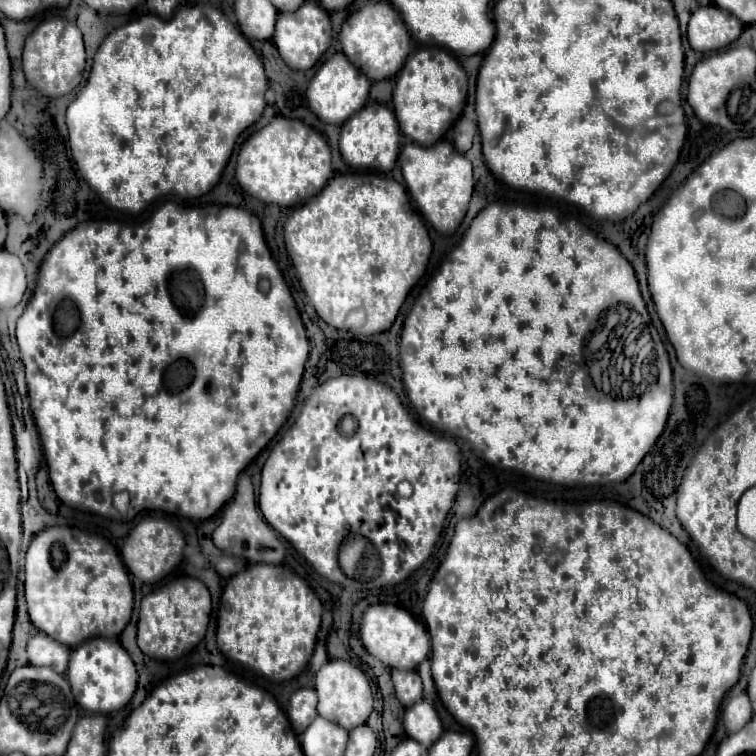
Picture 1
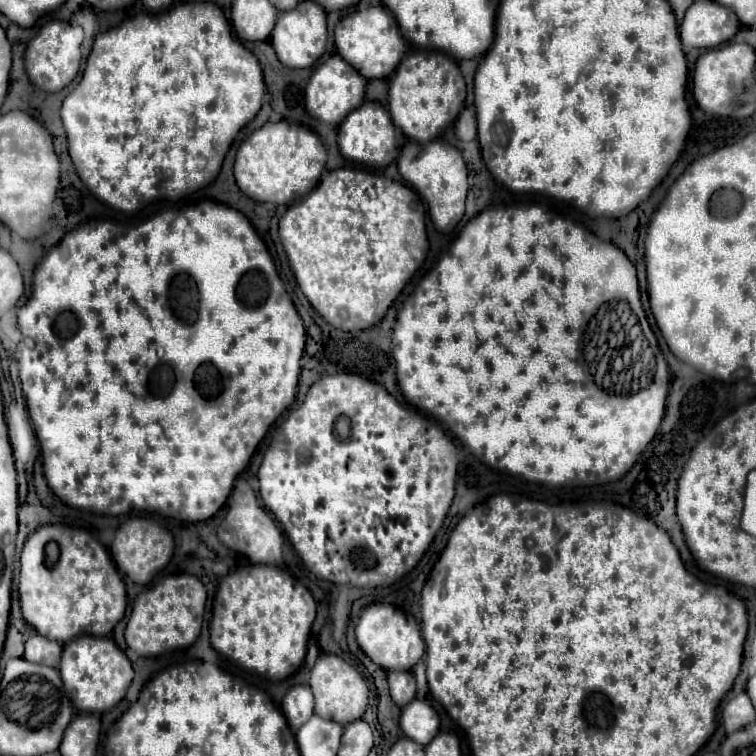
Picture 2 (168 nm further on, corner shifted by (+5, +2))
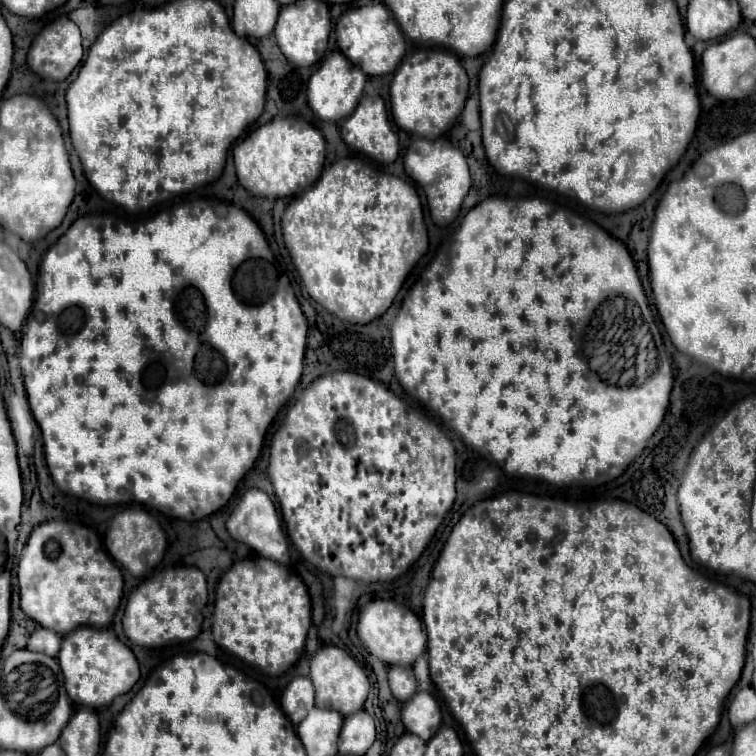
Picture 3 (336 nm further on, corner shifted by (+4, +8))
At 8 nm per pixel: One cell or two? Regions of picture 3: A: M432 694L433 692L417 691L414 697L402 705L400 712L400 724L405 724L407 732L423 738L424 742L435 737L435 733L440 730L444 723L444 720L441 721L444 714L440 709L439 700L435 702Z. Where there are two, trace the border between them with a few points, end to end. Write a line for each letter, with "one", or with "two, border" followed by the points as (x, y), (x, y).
A: one

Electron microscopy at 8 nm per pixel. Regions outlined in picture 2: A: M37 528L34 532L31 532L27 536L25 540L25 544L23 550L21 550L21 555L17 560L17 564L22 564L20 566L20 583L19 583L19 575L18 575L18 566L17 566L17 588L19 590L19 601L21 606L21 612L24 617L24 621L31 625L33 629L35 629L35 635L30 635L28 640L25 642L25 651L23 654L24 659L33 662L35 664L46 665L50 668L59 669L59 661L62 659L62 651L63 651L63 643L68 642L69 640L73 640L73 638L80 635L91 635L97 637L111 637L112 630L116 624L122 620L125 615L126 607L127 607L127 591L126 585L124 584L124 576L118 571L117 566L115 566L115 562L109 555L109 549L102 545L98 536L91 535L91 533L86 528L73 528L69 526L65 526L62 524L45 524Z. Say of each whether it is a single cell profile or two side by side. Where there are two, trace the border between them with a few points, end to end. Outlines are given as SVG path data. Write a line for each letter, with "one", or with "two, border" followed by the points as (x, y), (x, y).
A: two, border (36, 633), (49, 639), (62, 643)

